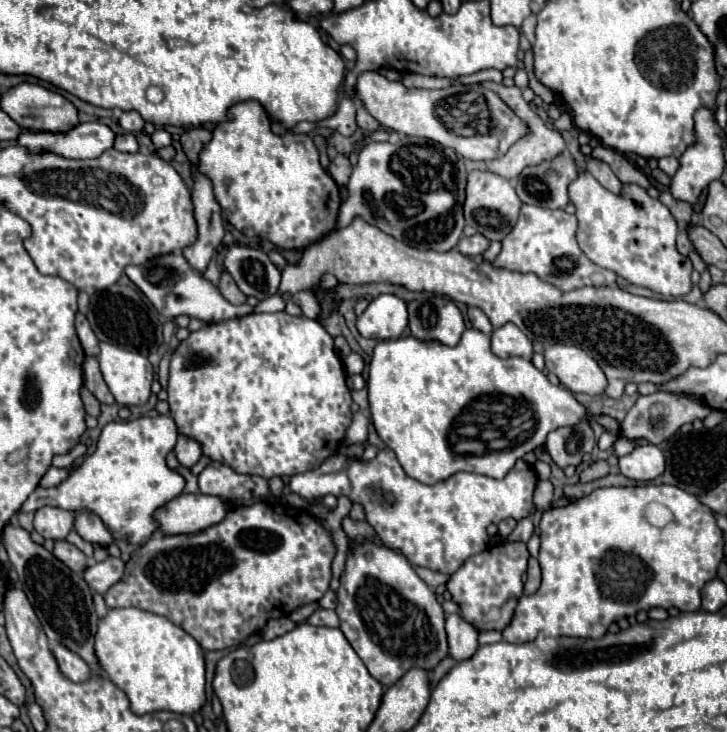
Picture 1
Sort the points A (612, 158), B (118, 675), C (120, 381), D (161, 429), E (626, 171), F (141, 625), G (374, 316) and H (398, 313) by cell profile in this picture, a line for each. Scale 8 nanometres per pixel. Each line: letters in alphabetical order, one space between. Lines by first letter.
A E
B F
C
D
G H

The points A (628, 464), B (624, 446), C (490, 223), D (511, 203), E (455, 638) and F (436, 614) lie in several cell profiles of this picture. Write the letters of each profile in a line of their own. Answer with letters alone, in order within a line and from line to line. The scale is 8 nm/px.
A
B
C D
E
F

